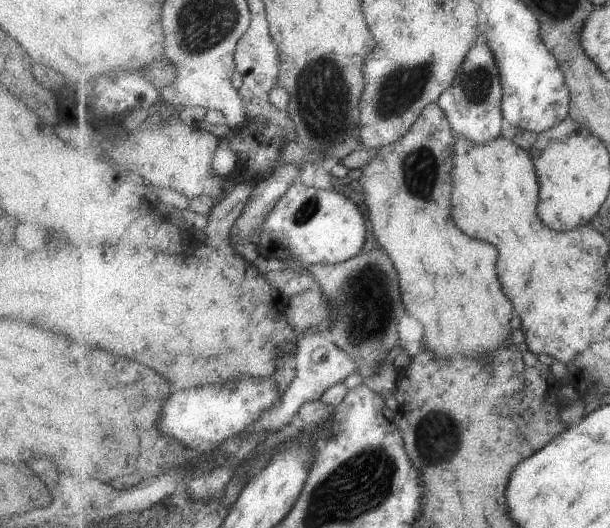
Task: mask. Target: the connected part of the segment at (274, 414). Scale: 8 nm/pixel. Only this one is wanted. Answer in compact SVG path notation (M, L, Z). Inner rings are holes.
M301 333L298 335L298 351L296 352L297 376L284 394L282 403L275 405L262 414L262 417L252 424L245 433L238 435L237 438L245 437L248 434L263 432L263 430L271 430L275 432L288 422L291 422L291 416L298 414L299 407L310 400L321 398L327 387L341 383L345 377L356 372L356 359L341 350L335 343L328 342L327 338L320 340L317 333Z

